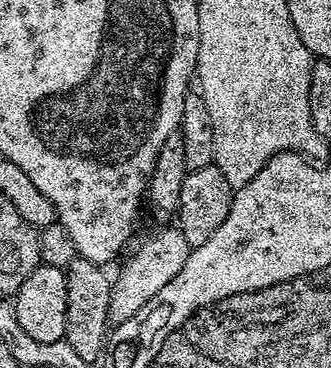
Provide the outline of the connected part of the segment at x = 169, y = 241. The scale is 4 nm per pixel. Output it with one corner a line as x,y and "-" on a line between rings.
176,226
165,228
154,236
143,241
133,253
128,253
129,261
122,266
111,280
111,306
109,307
109,323
116,326
127,318
139,314
179,270
183,270
183,262
187,262
191,249
187,238
183,238
181,229

